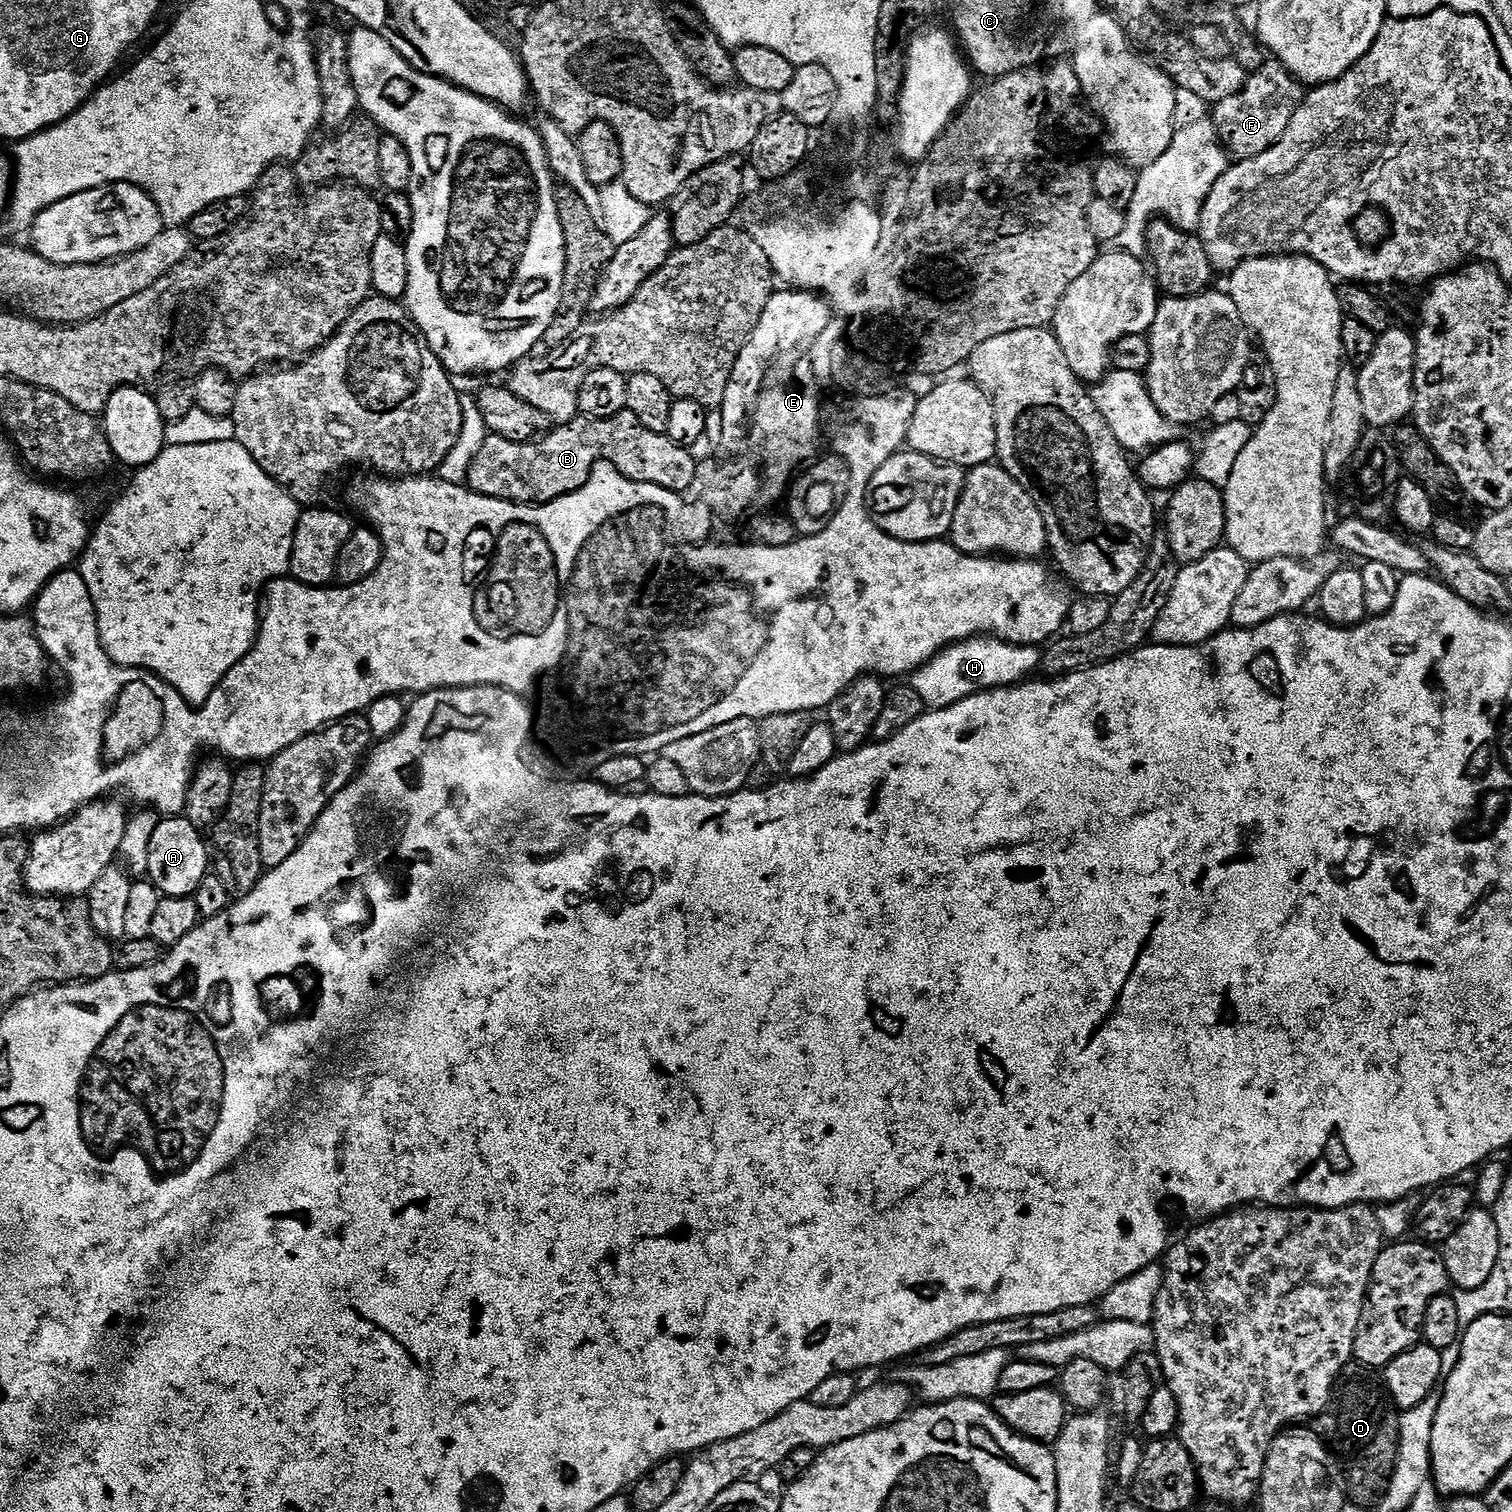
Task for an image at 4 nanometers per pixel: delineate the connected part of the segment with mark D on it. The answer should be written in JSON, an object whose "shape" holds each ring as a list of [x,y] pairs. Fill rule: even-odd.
{"shape":[[[1350,1362],[1341,1370],[1323,1412],[1315,1417],[1315,1435],[1328,1445],[1342,1465],[1346,1496],[1353,1505],[1371,1509],[1371,1504],[1373,1507],[1387,1490],[1399,1452],[1400,1415],[1383,1379],[1373,1369]]]}

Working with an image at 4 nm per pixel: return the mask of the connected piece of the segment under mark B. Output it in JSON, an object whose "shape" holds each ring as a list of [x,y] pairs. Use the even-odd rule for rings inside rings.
{"shape":[[[625,410],[601,420],[587,418],[571,420],[568,424],[553,427],[548,435],[540,440],[533,440],[531,444],[510,442],[501,436],[488,434],[482,443],[481,450],[470,462],[466,484],[471,491],[495,500],[509,500],[512,504],[539,506],[562,498],[571,492],[577,492],[579,488],[586,486],[594,465],[599,460],[605,460],[613,464],[628,480],[639,484],[662,486],[671,492],[684,494],[687,493],[690,482],[694,481],[695,468],[698,463],[697,457],[694,458],[692,455],[689,449],[676,444],[665,433],[646,430],[646,426],[642,426],[642,422],[638,422],[638,418],[634,418],[632,412]]]}

